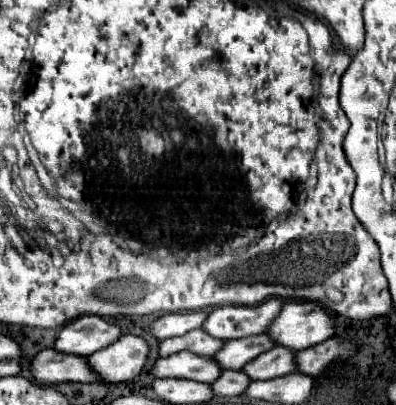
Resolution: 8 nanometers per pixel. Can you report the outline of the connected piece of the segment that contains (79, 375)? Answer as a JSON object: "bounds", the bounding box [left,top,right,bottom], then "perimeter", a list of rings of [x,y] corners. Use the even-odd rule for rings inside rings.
{"bounds":[30,349,94,385],"perimeter":[[[44,349],[30,361],[32,377],[42,385],[58,385],[58,383],[94,383],[94,373],[82,365],[82,357],[54,353],[52,349]]]}

